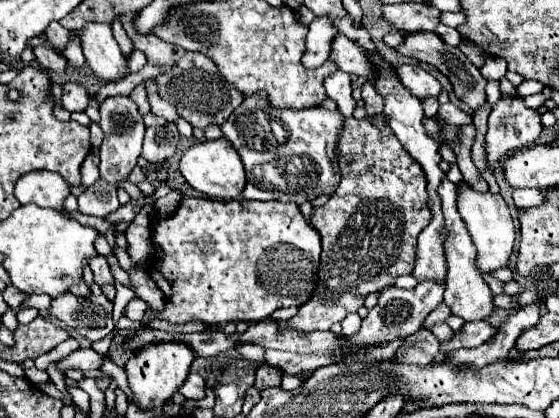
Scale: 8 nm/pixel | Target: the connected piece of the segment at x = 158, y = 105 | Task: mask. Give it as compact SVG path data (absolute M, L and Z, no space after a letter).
M146 80L146 86L148 86L148 98L150 98L152 112L154 112L154 114L164 116L164 118L166 118L166 120L170 120L170 122L176 122L176 120L180 118L180 116L178 116L178 112L176 112L176 108L174 108L170 102L162 100L162 98L156 94L156 86L152 84L152 80Z

